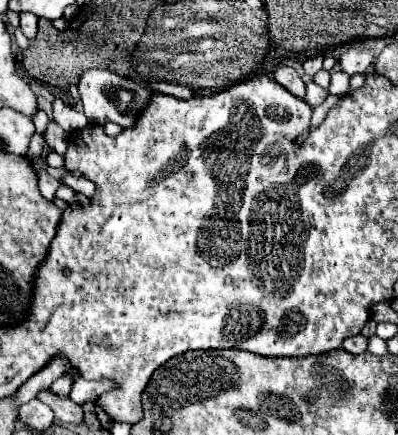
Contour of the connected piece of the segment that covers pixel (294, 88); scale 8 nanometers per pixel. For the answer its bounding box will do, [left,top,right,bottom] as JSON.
[273,66,305,98]

